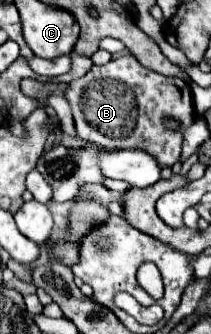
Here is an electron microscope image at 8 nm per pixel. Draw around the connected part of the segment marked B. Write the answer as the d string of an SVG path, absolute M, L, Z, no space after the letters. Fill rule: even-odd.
M133 56L93 66L83 78L73 80L63 96L71 106L79 138L109 150L145 150L147 154L153 154L163 168L173 166L179 160L181 134L191 126L195 112L191 88L185 80L157 74L141 66ZM167 116L179 120L181 128L175 132L167 130L163 124L163 118Z

